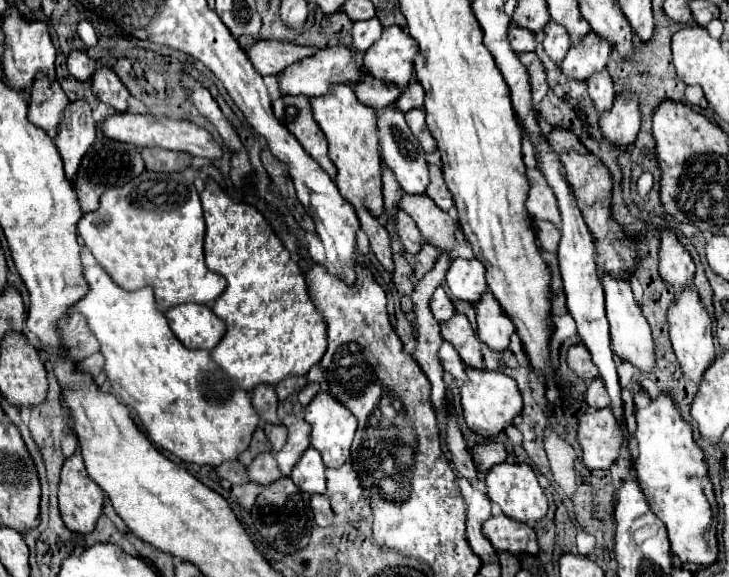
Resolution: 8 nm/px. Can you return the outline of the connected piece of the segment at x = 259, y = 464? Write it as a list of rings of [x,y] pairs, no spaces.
[[[272,453],[256,455],[252,459],[252,463],[246,467],[246,471],[248,471],[248,479],[258,483],[258,485],[266,485],[266,483],[272,483],[274,479],[282,477]]]

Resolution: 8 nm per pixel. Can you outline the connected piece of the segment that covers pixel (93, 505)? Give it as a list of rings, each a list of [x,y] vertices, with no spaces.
[[[76,447],[74,455],[64,461],[58,489],[60,513],[62,521],[70,531],[90,533],[96,527],[98,517],[102,515],[104,491],[88,477],[80,447]]]

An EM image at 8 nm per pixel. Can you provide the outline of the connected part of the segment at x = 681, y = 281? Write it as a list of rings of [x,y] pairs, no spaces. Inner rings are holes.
[[[662,229],[660,277],[674,289],[674,293],[694,287],[694,261],[684,245],[678,243],[676,233],[668,229]]]

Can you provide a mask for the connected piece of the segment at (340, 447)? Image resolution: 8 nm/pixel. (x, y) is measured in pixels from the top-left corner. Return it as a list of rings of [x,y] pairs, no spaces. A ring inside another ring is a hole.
[[[318,393],[304,415],[310,423],[310,445],[320,451],[326,467],[340,467],[350,457],[350,443],[356,433],[356,417],[340,407],[336,399],[330,399],[324,393]]]

